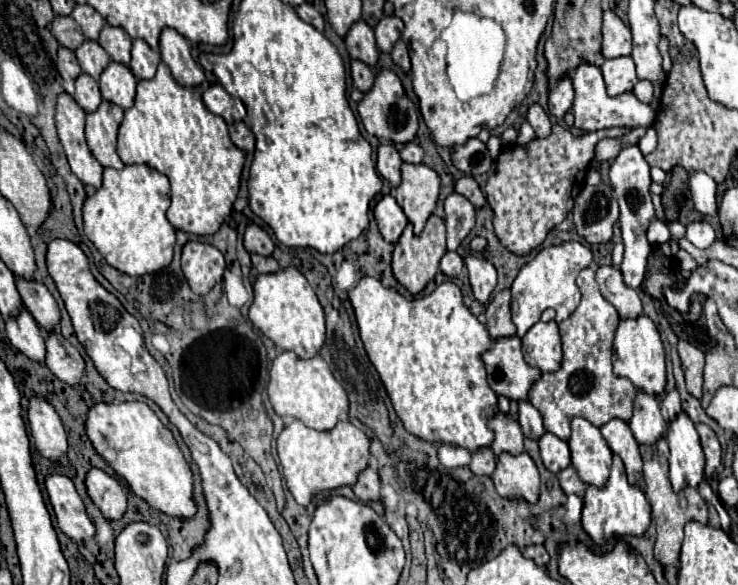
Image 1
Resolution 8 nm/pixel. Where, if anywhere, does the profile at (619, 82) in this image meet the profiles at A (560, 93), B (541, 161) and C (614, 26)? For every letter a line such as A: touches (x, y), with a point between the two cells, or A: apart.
A: apart
B: apart
C: touches (618, 56)

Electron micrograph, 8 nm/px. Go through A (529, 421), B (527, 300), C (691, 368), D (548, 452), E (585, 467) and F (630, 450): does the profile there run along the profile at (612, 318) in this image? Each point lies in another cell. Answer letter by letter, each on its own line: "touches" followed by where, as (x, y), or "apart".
A: touches (539, 413)
B: touches (579, 292)
C: apart
D: touches (556, 435)
E: touches (583, 418)
F: touches (614, 418)

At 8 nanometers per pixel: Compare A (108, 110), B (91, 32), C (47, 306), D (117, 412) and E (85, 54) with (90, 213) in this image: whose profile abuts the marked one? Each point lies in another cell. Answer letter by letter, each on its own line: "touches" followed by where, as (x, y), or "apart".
A: touches (115, 168)
B: apart
C: apart
D: apart
E: apart

